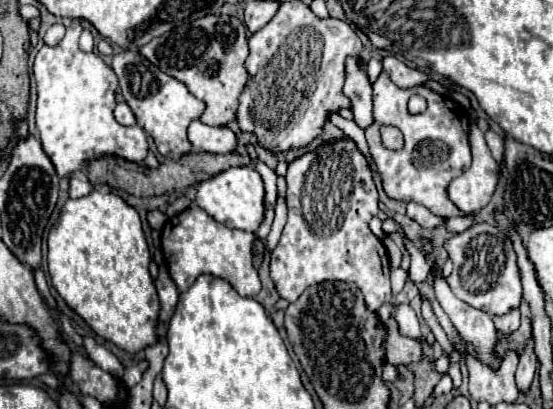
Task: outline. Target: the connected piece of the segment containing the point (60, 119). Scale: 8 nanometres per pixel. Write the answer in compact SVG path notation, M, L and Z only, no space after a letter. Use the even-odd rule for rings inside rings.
M72 21L64 39L56 47L42 45L34 59L34 77L38 89L36 127L40 131L42 149L50 157L60 177L84 169L88 161L102 155L118 155L128 161L142 163L148 153L144 129L138 125L124 127L114 119L112 111L116 105L118 79L110 65L100 59L100 55L80 51L80 33L80 21Z

